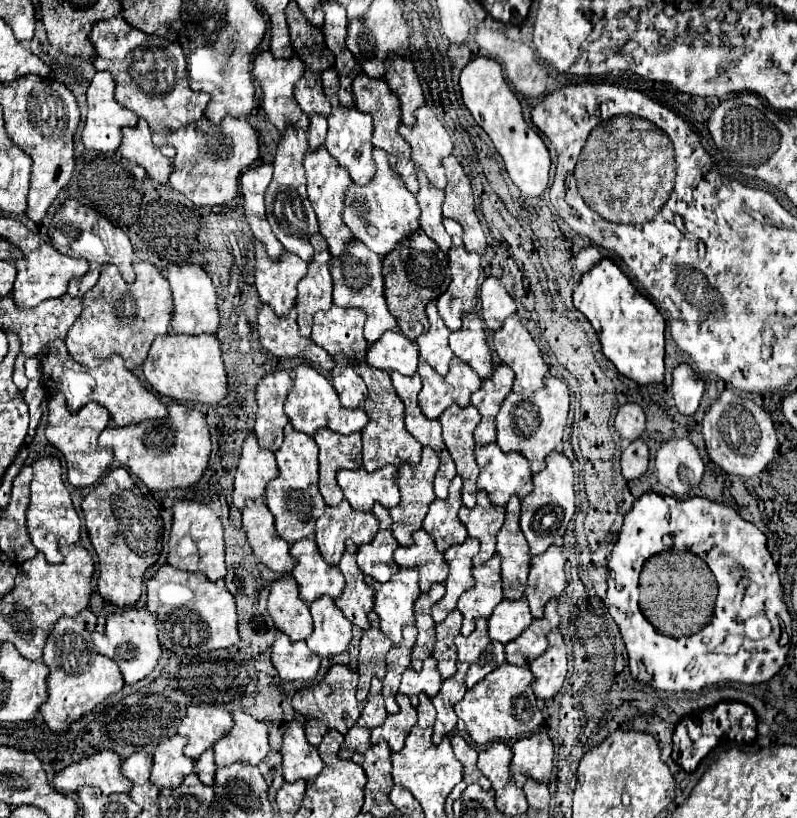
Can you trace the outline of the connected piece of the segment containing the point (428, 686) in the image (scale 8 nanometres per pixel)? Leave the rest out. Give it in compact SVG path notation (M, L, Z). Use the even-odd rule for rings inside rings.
M429 656L423 662L423 670L421 672L415 672L413 668L409 668L403 674L399 692L409 696L411 704L417 706L417 696L421 692L425 692L429 698L433 698L439 692L439 688L441 688L441 676L439 676L439 670L437 670L437 660L433 656Z

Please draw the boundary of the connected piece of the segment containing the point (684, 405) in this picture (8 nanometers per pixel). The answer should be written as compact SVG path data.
M679 364L673 370L673 384L671 384L671 392L673 392L673 400L675 406L681 414L695 414L699 400L703 396L705 384L701 380L701 376L689 366L689 364Z

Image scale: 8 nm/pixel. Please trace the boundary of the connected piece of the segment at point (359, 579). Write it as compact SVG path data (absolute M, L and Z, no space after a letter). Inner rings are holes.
M347 546L341 562L339 562L339 570L343 572L345 576L345 590L341 594L341 598L335 600L335 606L345 614L345 618L361 628L361 630L367 630L369 628L369 620L367 620L367 614L373 610L373 596L375 596L375 590L369 588L363 580L363 574L355 562L355 552L357 552L357 546Z

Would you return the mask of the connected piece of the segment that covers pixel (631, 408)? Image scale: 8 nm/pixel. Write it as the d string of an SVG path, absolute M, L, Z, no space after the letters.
M627 402L619 406L617 416L615 416L615 428L625 440L639 438L645 430L645 414L643 408L635 402Z

